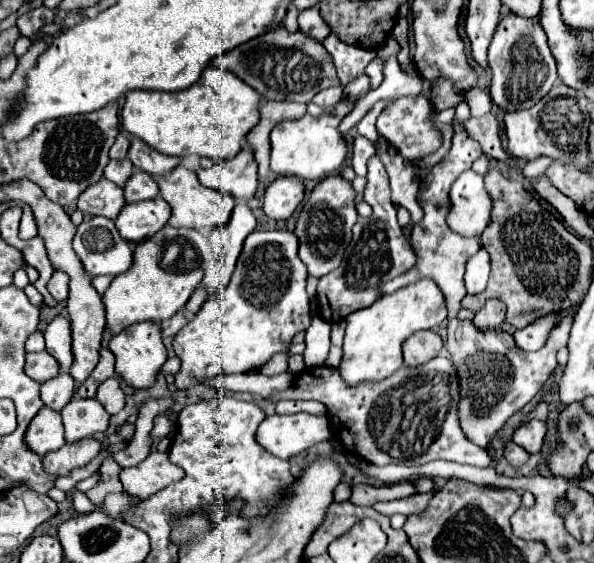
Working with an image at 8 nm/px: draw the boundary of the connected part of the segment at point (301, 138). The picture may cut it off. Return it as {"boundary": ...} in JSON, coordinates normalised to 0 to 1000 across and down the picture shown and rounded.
{"boundary":[[[586,172],[572,179],[572,201],[562,204],[539,204],[539,208],[525,208],[525,204],[512,204],[505,211],[495,215],[478,215],[475,222],[465,222],[465,229],[458,233],[458,272],[455,272],[455,300],[461,311],[492,311],[502,314],[508,321],[522,318],[522,321],[542,321],[556,311],[562,311],[562,304],[569,304],[586,275],[586,261],[582,261],[582,247],[579,240],[569,233],[572,215],[596,194],[603,172]]]}

